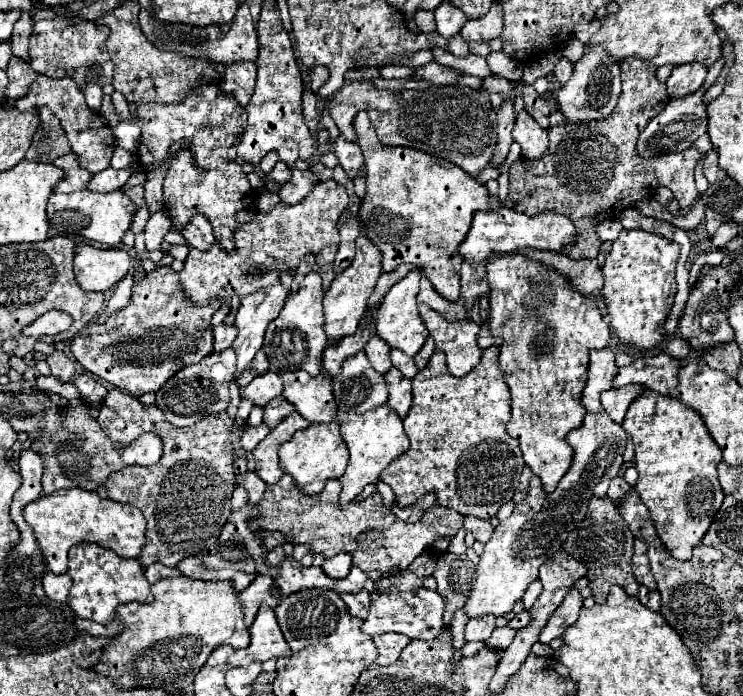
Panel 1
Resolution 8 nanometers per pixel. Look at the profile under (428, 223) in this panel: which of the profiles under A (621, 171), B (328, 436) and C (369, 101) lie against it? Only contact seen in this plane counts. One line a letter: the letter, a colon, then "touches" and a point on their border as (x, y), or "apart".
A: touches (488, 203)
B: apart
C: touches (404, 146)

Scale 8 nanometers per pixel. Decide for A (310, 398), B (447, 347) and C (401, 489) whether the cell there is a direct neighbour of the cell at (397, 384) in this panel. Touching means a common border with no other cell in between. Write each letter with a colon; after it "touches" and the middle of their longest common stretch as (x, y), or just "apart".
A: apart
B: apart
C: touches (411, 400)

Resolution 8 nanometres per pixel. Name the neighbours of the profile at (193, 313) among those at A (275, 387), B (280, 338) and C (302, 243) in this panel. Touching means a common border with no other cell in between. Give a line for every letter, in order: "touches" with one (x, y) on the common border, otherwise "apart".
A: apart
B: apart
C: touches (190, 300)

